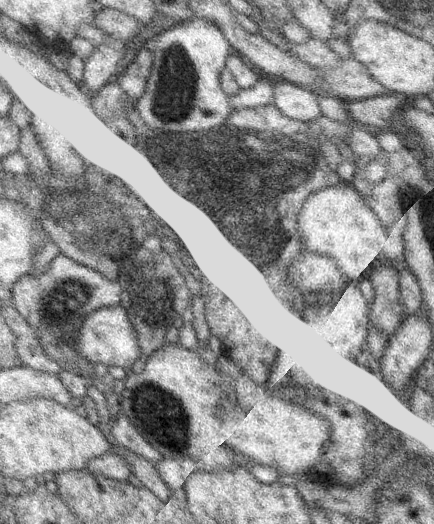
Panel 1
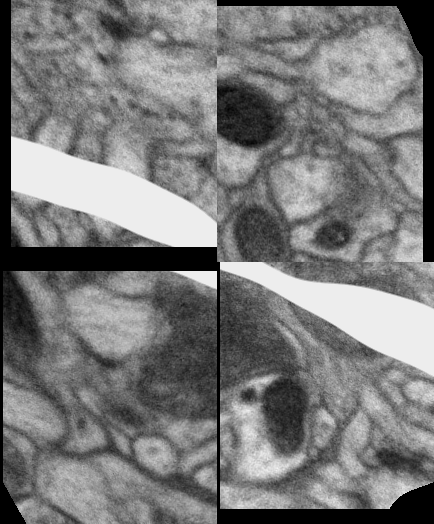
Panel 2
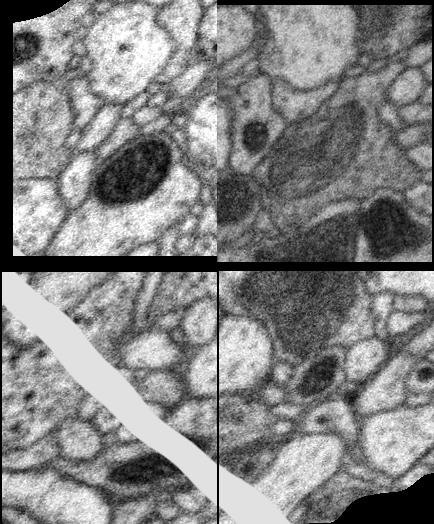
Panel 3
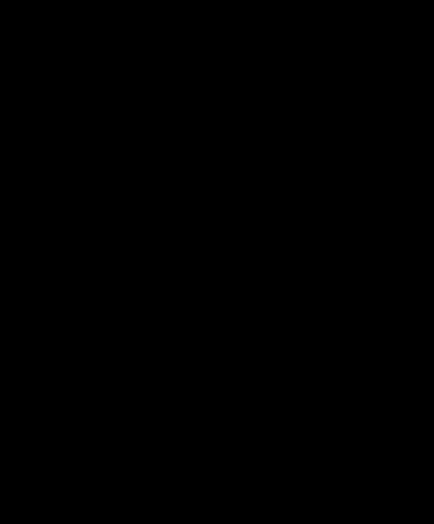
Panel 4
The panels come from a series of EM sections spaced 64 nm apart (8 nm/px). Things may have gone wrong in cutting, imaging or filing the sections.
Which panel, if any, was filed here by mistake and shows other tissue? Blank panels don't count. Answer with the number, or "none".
none

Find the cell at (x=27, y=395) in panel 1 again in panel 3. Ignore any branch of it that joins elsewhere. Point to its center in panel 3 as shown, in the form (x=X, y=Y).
(x=179, y=15)

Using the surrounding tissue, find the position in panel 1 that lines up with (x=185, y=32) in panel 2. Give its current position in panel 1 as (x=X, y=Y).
(x=232, y=477)

